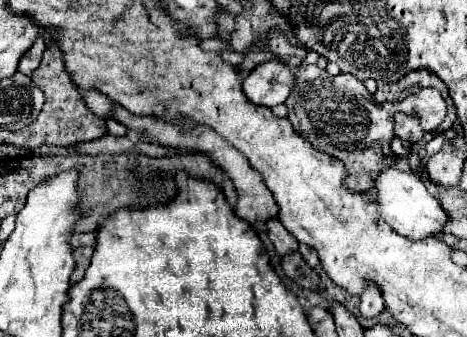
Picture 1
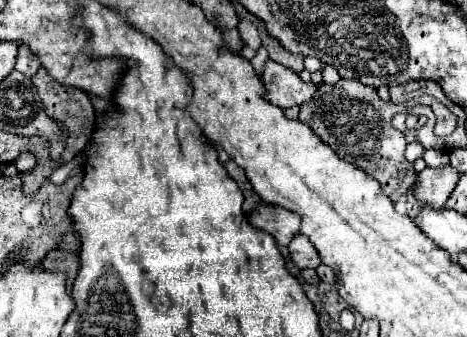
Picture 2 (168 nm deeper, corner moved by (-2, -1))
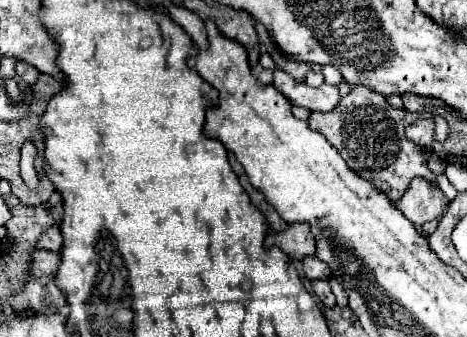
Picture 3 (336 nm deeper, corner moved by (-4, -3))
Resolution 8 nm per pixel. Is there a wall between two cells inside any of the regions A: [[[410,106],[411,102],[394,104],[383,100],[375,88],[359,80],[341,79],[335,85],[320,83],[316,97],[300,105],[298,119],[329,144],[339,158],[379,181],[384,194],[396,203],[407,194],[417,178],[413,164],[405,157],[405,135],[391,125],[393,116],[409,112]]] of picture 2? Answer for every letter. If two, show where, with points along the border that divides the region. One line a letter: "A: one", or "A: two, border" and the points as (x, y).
A: one

